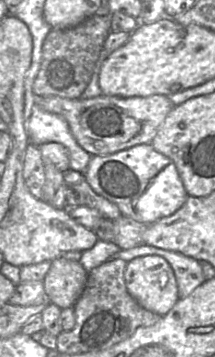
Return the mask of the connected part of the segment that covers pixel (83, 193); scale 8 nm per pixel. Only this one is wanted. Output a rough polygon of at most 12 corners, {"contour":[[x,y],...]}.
{"contour":[[83,173],[63,176],[68,208],[88,206],[111,220],[123,215]]}

